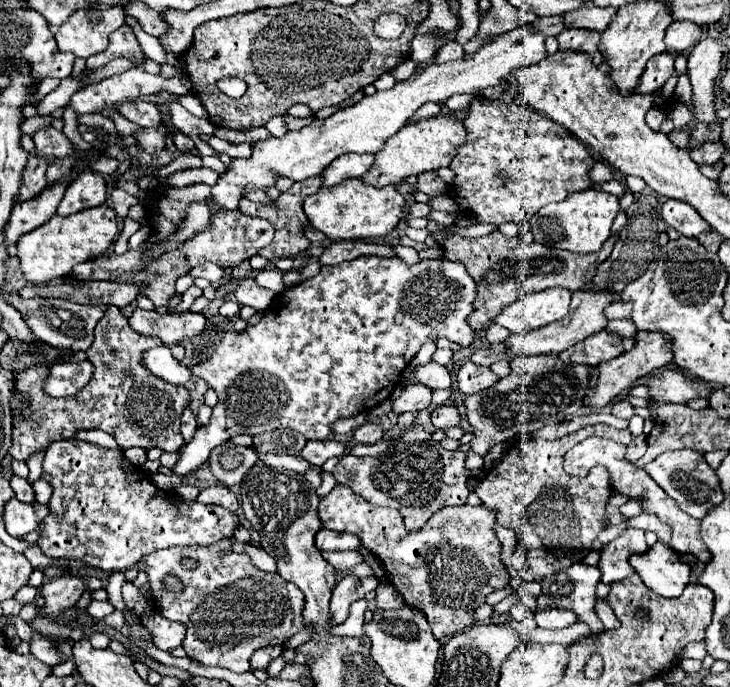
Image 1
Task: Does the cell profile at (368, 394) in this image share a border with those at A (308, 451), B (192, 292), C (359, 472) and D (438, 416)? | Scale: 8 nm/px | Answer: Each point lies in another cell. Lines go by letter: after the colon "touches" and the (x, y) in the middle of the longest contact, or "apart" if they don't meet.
A: touches (317, 440)
B: apart
C: apart
D: apart

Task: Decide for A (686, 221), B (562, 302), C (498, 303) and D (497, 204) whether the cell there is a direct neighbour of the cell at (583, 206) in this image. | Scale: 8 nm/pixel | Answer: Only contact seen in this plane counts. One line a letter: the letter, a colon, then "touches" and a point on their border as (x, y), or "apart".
A: apart
B: apart
C: touches (571, 250)
D: touches (558, 201)

